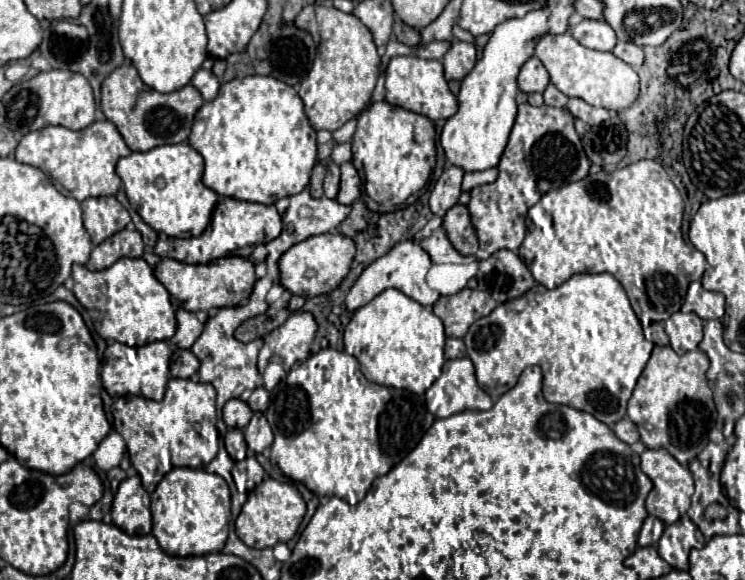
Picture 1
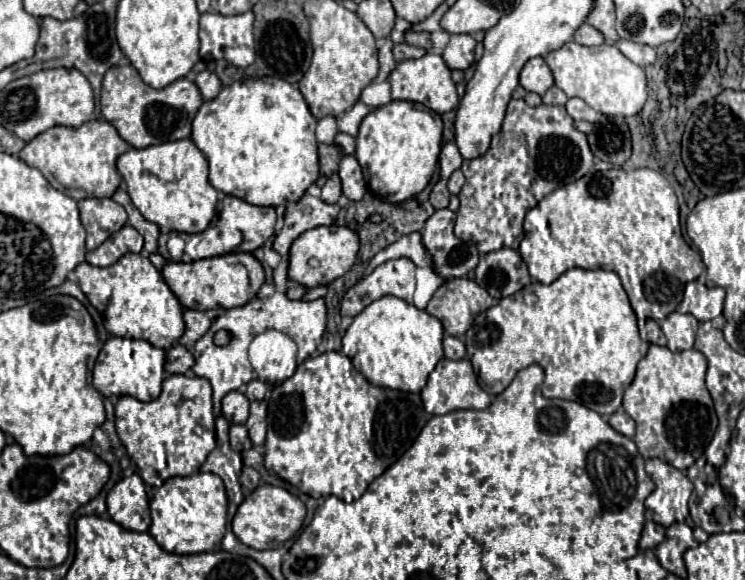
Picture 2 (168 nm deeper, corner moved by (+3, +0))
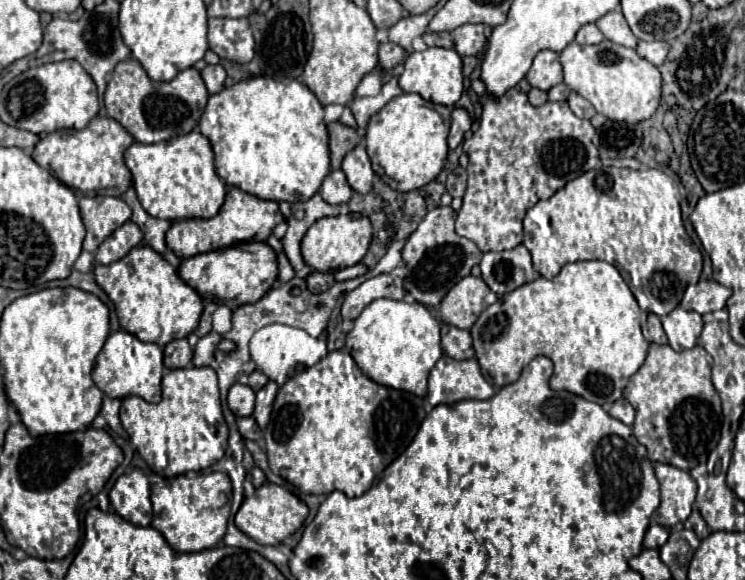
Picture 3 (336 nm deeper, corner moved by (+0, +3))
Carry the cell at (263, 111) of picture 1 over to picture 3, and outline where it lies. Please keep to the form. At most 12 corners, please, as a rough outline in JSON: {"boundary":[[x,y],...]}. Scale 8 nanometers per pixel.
{"boundary":[[253,76],[199,132],[225,184],[305,202],[331,172],[319,100]]}

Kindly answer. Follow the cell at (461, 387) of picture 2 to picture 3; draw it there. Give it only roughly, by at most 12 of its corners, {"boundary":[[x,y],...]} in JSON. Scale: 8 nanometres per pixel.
{"boundary":[[443,356],[429,374],[431,406],[489,400],[477,358]]}

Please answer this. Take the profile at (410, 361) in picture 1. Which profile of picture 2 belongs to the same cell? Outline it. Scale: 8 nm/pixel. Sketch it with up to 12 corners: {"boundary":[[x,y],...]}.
{"boundary":[[386,295],[342,353],[376,387],[420,393],[442,323]]}

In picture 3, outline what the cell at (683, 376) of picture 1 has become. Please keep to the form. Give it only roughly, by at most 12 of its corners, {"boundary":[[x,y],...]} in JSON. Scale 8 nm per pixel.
{"boundary":[[649,346],[623,396],[651,462],[691,470],[723,416],[701,346]]}

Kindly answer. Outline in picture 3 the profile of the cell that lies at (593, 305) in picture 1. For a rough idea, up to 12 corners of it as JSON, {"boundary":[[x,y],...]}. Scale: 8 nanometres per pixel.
{"boundary":[[565,264],[469,332],[503,388],[535,356],[553,390],[607,406],[645,362],[613,264]]}

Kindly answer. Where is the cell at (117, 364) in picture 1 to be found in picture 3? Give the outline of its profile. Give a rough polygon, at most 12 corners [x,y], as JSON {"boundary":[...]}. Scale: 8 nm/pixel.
{"boundary":[[125,330],[93,368],[109,398],[159,402],[163,350]]}

